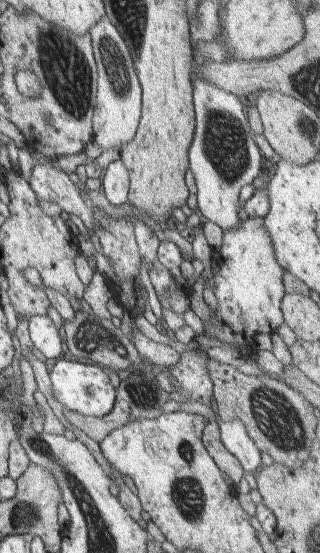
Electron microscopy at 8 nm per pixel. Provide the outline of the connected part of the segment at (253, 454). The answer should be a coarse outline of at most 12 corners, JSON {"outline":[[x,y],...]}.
{"outline":[[239,420],[219,421],[221,442],[244,472],[261,466],[261,451]]}

